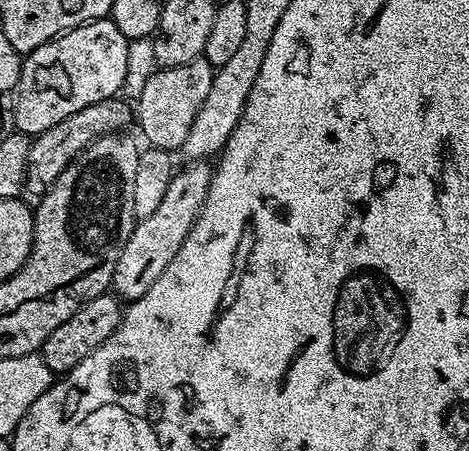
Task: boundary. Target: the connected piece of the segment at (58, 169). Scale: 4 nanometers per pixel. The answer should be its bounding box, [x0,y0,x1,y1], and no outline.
[28,99,130,187]

